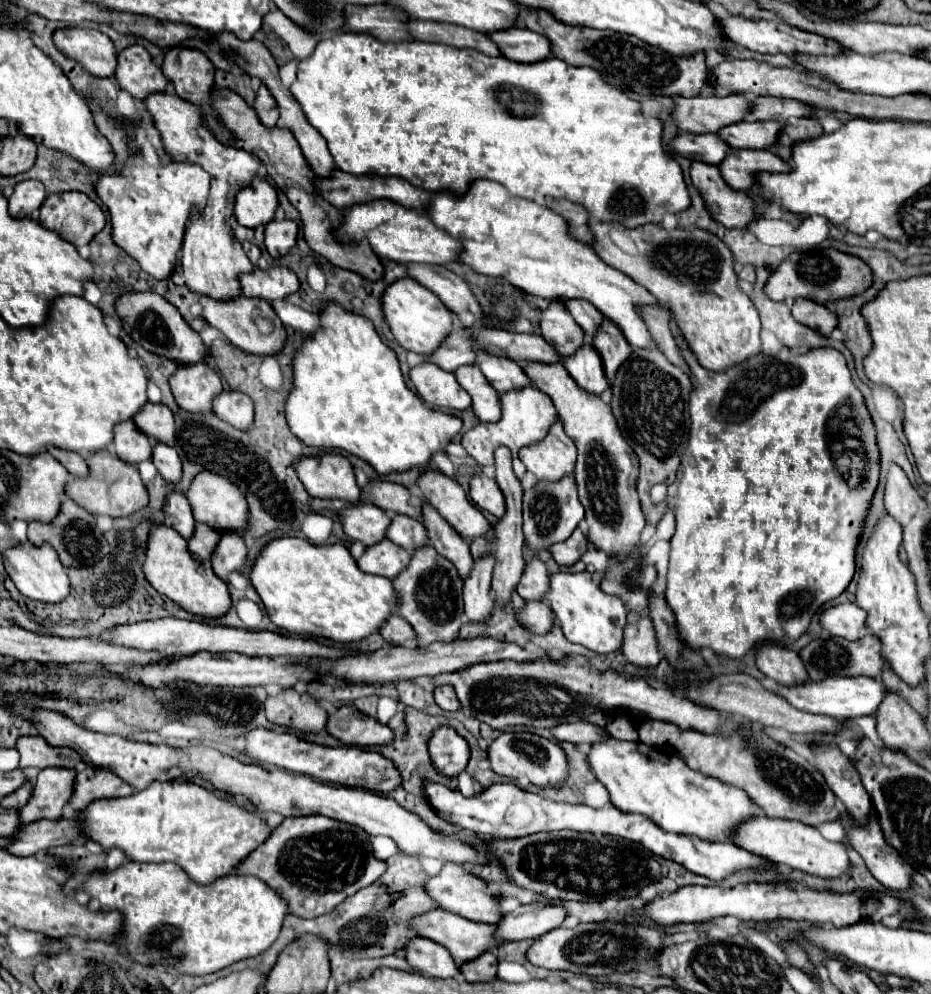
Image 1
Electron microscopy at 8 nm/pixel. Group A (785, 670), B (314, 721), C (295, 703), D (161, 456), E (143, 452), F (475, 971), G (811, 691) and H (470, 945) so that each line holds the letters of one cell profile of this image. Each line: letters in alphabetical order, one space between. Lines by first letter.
A
B C
D
E
F
G
H

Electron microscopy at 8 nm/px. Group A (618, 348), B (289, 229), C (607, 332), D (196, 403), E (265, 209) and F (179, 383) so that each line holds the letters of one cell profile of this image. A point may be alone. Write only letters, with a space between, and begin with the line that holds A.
A C
B
D F
E

